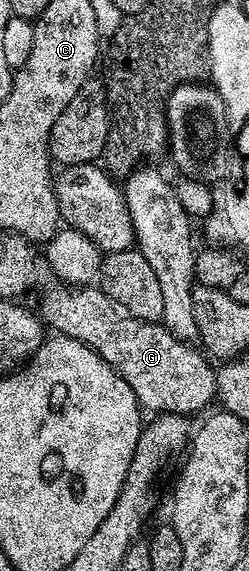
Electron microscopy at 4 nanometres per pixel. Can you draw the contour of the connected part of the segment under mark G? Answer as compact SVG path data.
M55 282L52 288L44 290L37 312L52 333L73 338L94 350L131 387L133 394L139 399L140 409L147 411L148 408L151 414L188 417L191 412L201 411L210 400L212 403L216 399L216 369L213 364L211 368L212 361L198 347L192 346L188 341L177 339L162 323L138 320L135 316L129 316L121 302L113 302L113 298L109 298L109 294L105 294L98 286L71 287L62 282Z

